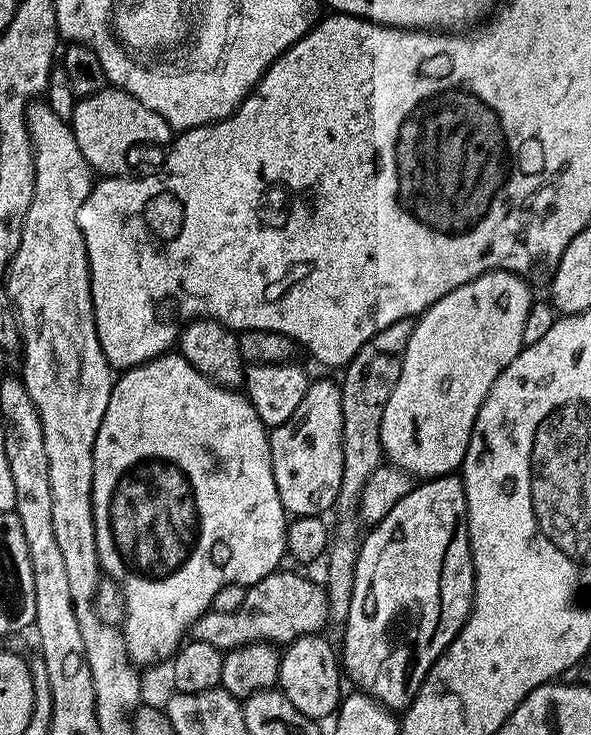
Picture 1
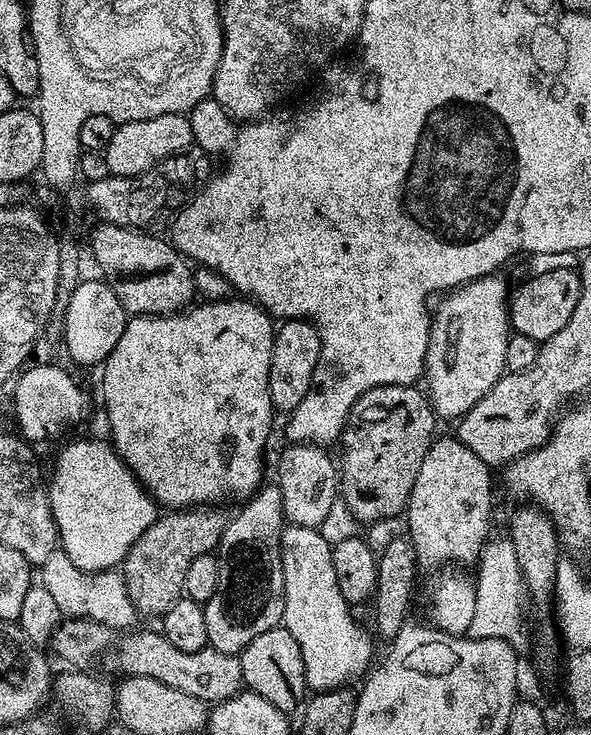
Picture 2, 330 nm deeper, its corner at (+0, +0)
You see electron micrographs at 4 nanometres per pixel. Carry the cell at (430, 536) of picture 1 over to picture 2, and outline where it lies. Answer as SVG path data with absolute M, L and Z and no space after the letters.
M441 435L433 439L426 458L422 458L422 470L414 482L414 490L408 499L406 535L416 551L417 565L443 569L445 566L475 565L479 561L484 545L490 539L488 527L492 524L492 472L493 469L474 450L470 450L455 435Z

